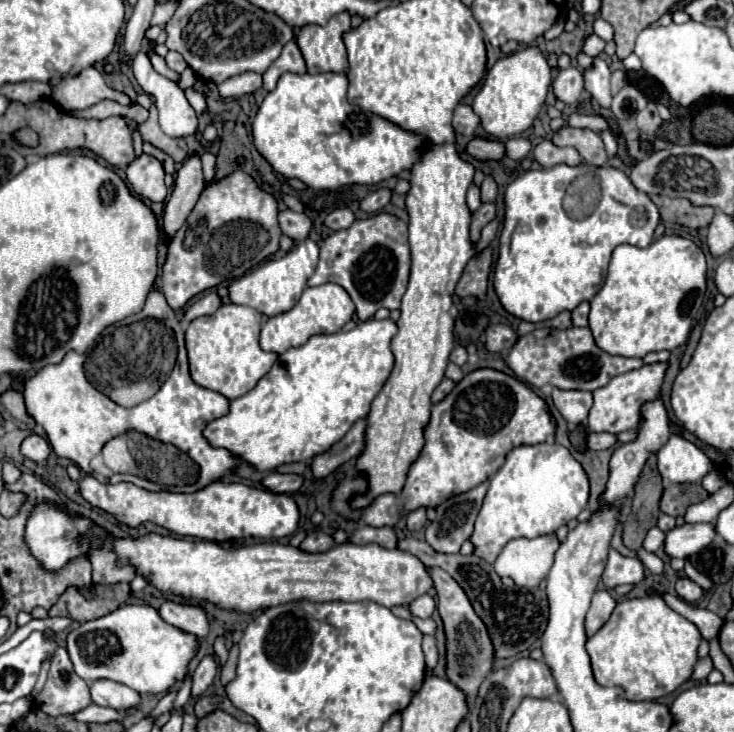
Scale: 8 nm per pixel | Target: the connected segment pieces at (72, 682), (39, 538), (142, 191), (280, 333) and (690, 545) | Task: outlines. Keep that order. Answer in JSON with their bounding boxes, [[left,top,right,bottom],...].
[[35,646,89,716],[25,504,103,570],[127,154,167,202],[259,284,355,354],[665,524,715,558]]

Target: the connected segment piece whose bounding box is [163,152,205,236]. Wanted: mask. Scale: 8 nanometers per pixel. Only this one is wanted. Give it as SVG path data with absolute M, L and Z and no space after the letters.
M195 152L187 156L183 166L179 168L175 176L173 192L165 204L163 230L167 232L167 236L179 230L179 226L185 222L187 214L193 210L195 202L199 200L199 194L203 188L205 188L205 180L203 180L203 170L201 170L201 156Z

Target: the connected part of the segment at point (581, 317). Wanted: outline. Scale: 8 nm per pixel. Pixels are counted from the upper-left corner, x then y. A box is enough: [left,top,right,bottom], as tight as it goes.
[571,302,589,326]

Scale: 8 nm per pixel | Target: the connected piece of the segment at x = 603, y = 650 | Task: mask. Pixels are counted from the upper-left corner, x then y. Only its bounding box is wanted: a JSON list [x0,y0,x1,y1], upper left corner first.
[587,596,701,700]

